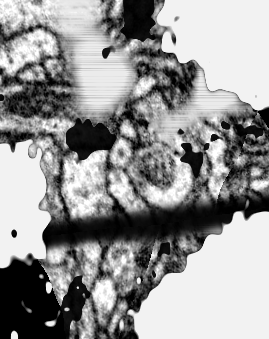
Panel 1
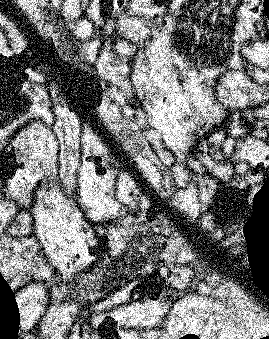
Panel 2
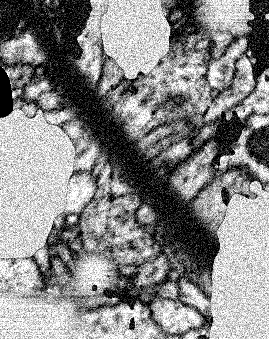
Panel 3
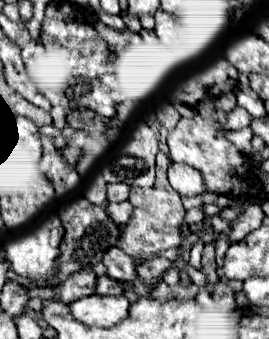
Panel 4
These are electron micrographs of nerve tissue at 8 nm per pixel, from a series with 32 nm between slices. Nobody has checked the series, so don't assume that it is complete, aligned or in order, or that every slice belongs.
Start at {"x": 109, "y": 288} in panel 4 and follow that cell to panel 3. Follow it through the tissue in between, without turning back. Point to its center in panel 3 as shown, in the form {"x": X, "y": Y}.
{"x": 167, "y": 289}

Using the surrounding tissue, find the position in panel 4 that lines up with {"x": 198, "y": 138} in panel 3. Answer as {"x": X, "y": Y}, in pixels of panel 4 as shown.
{"x": 57, "y": 127}

